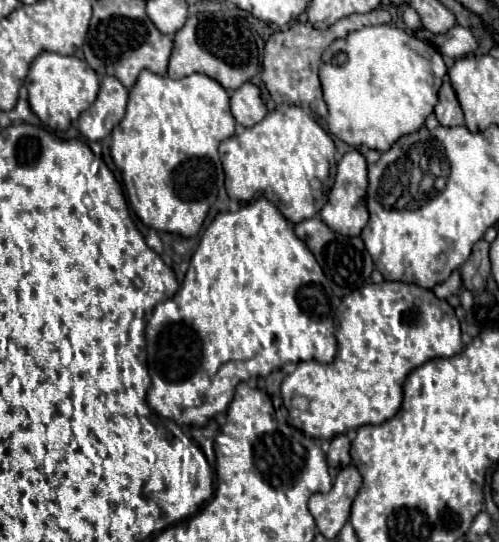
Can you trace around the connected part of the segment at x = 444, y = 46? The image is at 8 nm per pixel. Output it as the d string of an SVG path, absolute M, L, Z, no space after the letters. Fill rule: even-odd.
M453 26L449 32L445 34L437 34L435 36L435 46L439 48L441 54L451 56L451 58L463 58L471 52L477 50L477 38L473 36L473 32L465 26Z

